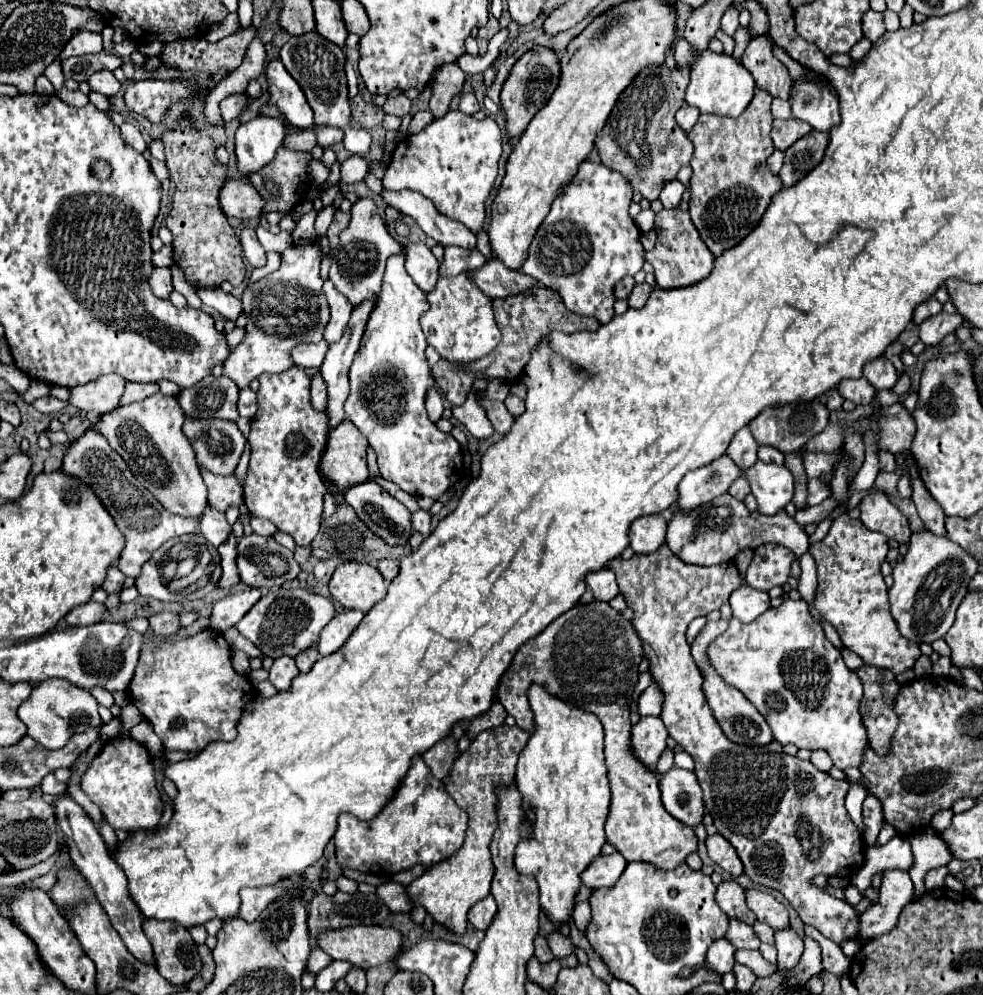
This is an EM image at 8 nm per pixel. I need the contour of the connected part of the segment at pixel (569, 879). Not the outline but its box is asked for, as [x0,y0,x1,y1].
[515,684,609,926]

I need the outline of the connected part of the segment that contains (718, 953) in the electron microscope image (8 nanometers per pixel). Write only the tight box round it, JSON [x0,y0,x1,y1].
[707,938,735,974]

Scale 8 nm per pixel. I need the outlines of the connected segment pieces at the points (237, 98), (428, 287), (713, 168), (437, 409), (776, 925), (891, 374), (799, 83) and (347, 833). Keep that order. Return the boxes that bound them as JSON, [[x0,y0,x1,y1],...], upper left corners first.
[[221,94,247,122],[405,244,439,292],[687,88,783,256],[427,388,443,422],[745,888,789,930],[863,356,899,390],[789,68,841,132],[333,756,467,874]]

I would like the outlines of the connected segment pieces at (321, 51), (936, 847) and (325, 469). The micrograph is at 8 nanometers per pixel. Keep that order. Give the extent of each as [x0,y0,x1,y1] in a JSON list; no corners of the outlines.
[[281,32,351,132],[909,828,951,898],[319,420,369,496]]

